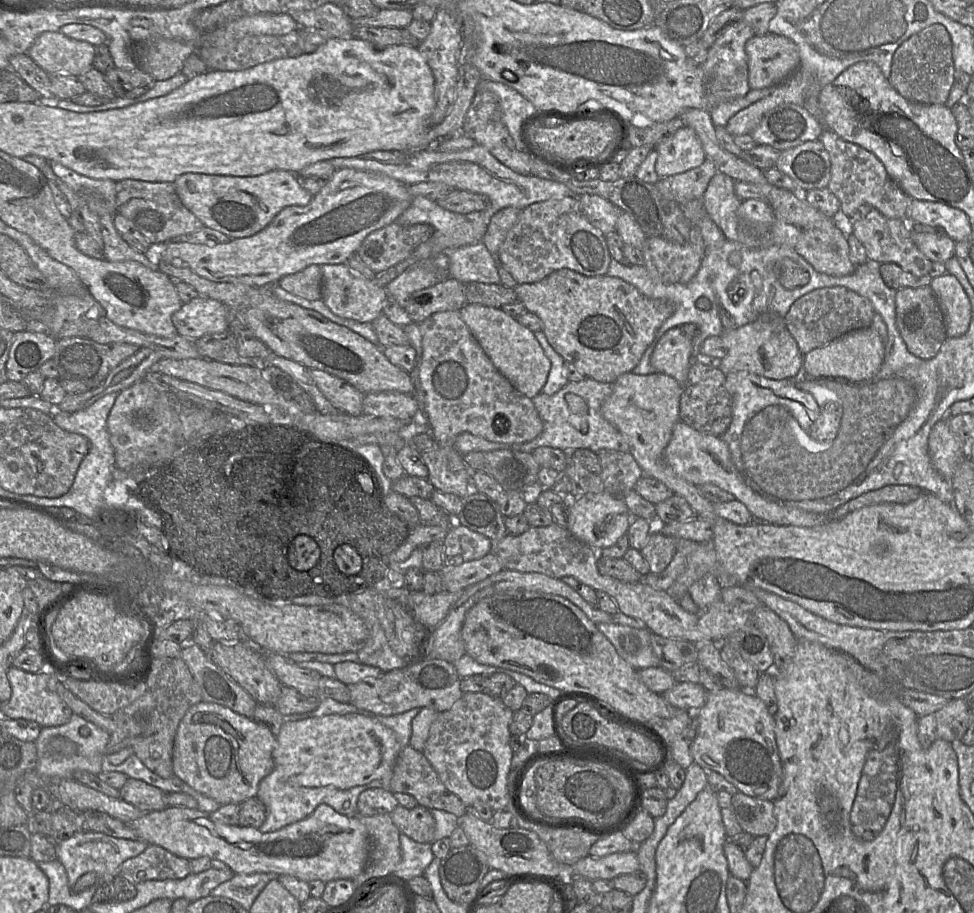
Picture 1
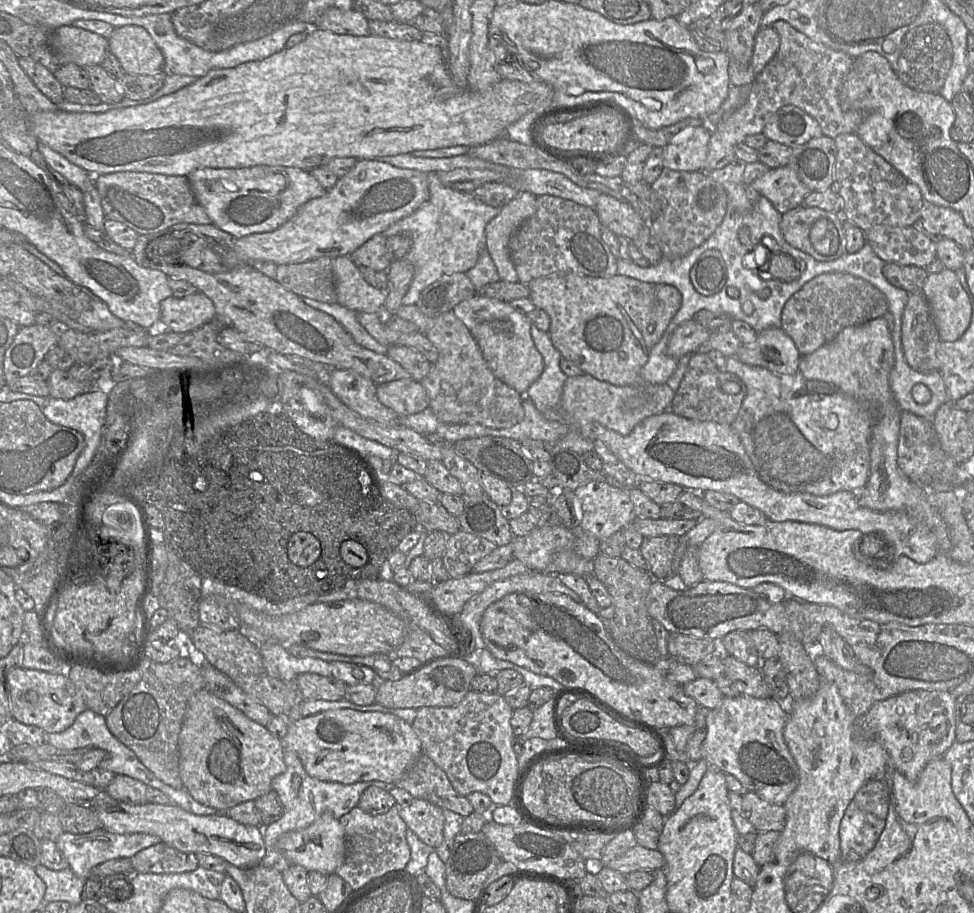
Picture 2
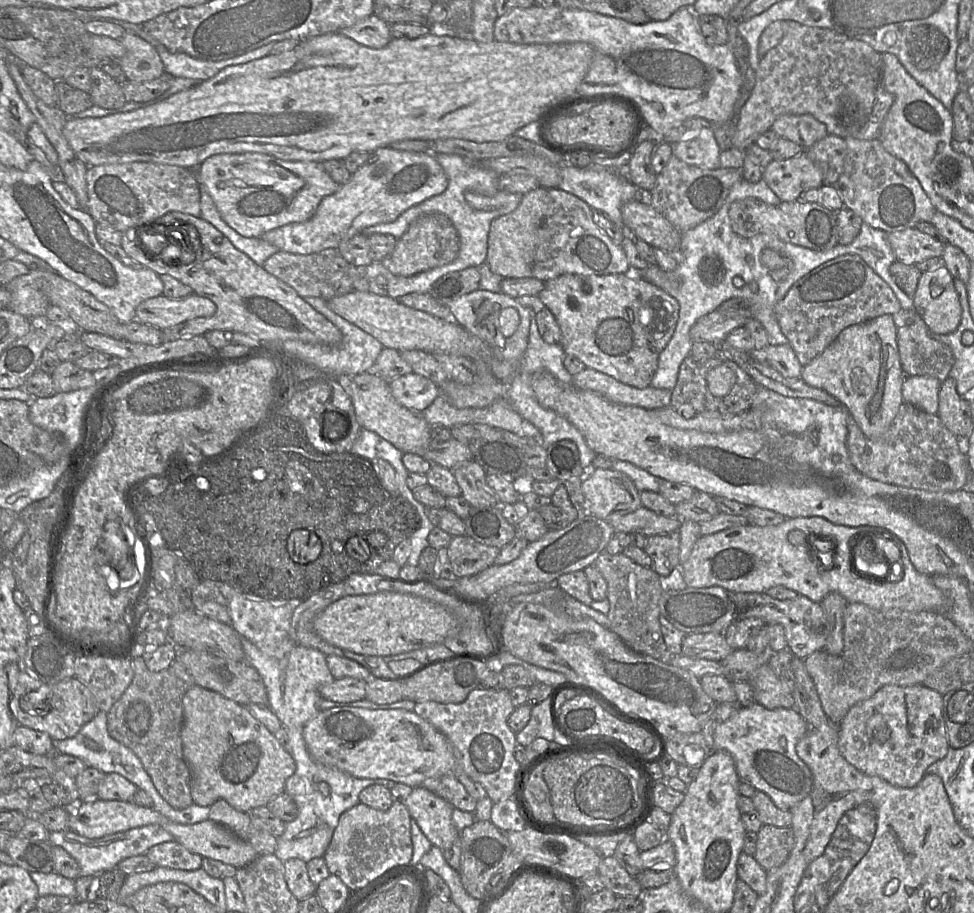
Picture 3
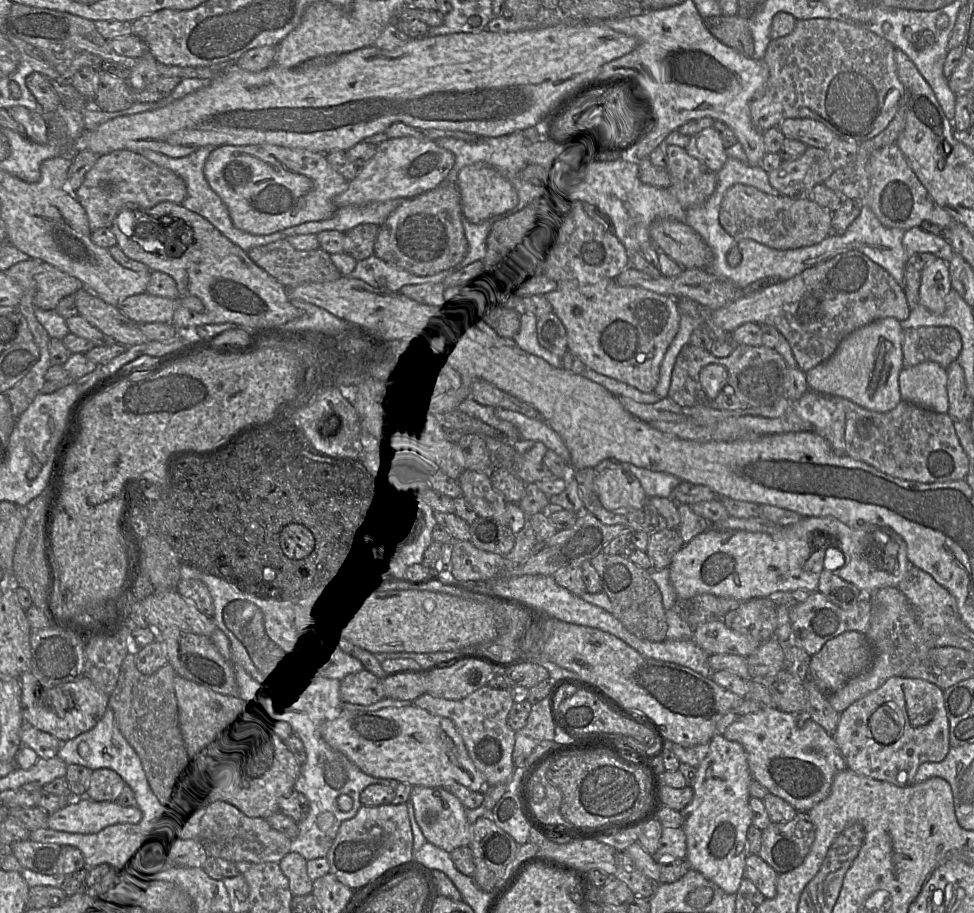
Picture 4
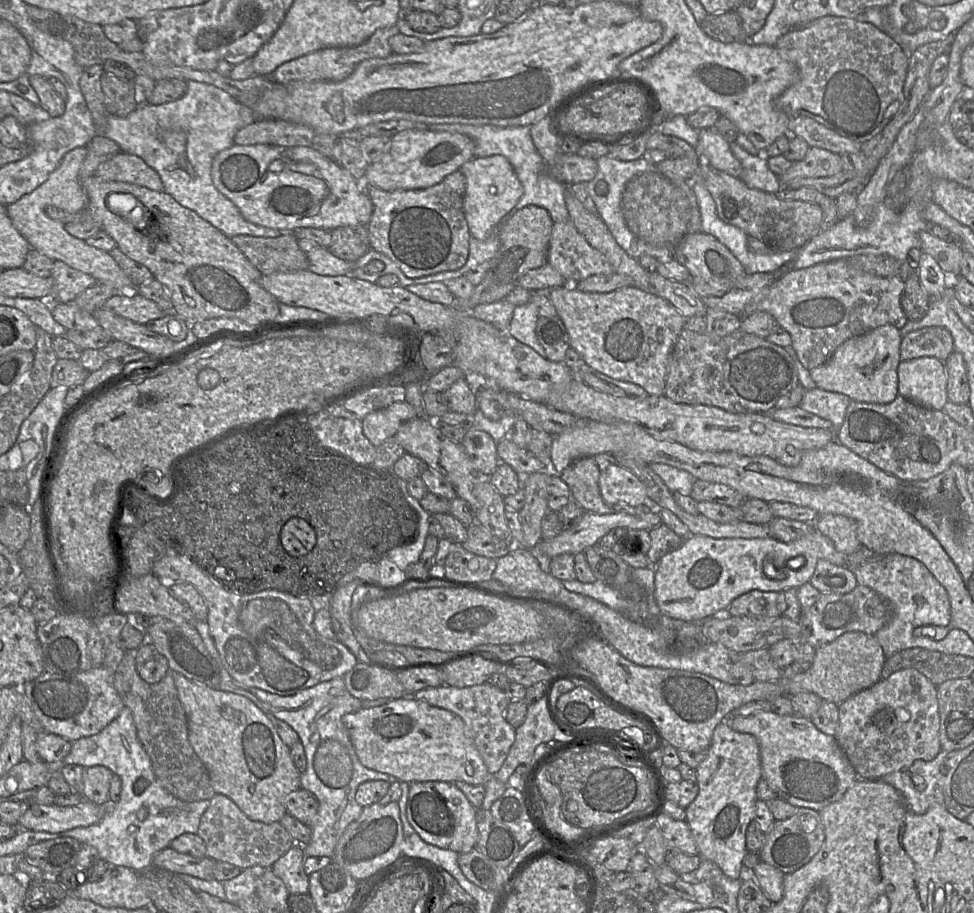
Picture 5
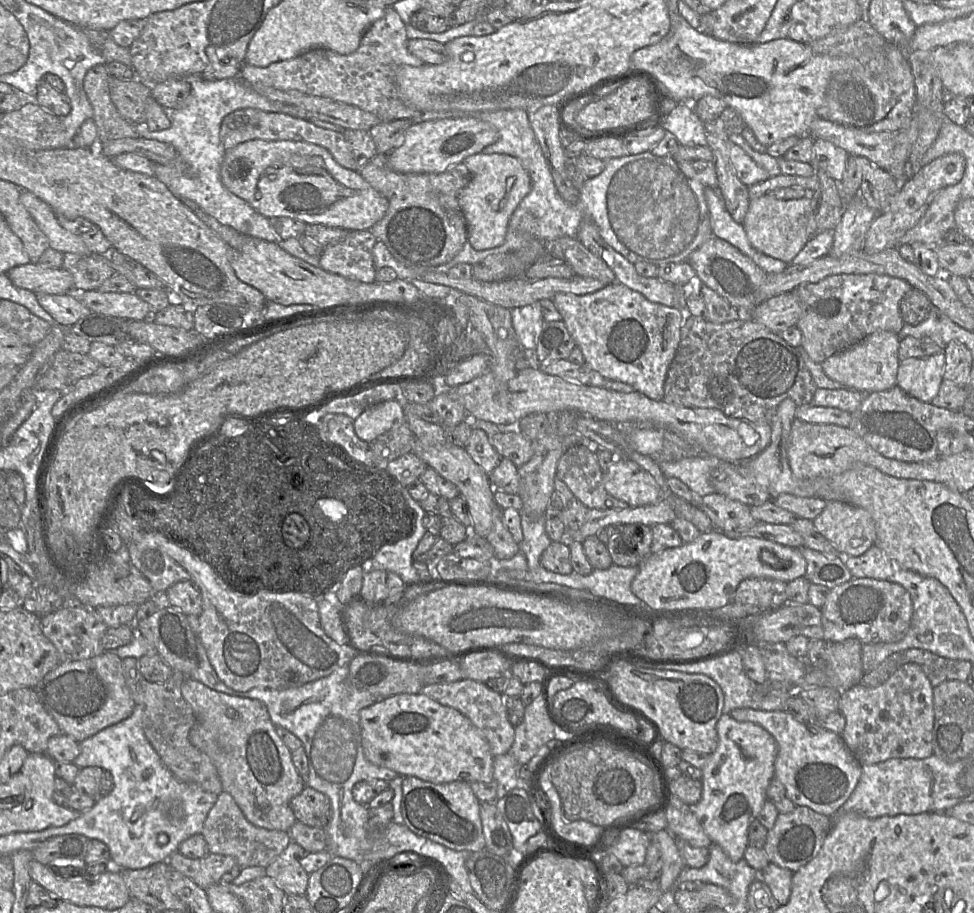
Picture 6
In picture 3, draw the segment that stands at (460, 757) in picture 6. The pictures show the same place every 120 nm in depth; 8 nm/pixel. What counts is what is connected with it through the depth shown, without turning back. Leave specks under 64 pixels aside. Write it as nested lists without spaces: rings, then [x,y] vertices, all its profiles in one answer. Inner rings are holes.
[[[352,707],[319,711],[305,724],[303,738],[316,762],[356,778],[389,779],[418,787],[428,778],[454,775],[477,801],[487,796],[485,788],[459,768],[446,736],[413,711]]]

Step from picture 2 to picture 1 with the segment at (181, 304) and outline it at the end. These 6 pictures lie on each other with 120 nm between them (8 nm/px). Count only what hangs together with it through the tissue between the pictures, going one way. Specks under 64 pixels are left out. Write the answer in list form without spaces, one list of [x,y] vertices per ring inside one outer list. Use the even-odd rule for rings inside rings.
[[[198,296],[183,303],[172,322],[178,335],[189,339],[221,334],[228,329],[228,309],[217,300]]]

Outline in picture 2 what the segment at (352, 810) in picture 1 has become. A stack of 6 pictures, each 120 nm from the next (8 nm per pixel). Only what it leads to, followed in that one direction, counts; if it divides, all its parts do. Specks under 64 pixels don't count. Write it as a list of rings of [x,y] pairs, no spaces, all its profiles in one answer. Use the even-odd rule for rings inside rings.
[[[284,749],[284,762],[287,766],[286,771],[276,776],[271,782],[272,790],[277,792],[284,805],[284,814],[278,821],[263,828],[266,854],[260,862],[264,867],[276,869],[281,873],[291,865],[282,851],[277,848],[277,842],[281,836],[310,826],[324,812],[332,812],[336,819],[341,818],[354,807],[358,806],[361,794],[368,787],[377,786],[388,792],[395,787],[394,783],[385,783],[377,780],[356,782],[353,784],[318,780],[311,777],[305,771],[298,755],[294,751],[288,749]]]

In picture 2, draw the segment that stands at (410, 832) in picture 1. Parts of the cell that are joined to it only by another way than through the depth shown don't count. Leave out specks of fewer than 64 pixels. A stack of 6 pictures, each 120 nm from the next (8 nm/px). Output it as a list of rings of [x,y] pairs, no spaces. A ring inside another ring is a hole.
[[[414,798],[407,806],[399,806],[399,815],[418,838],[434,849],[444,840],[443,809],[427,800]]]

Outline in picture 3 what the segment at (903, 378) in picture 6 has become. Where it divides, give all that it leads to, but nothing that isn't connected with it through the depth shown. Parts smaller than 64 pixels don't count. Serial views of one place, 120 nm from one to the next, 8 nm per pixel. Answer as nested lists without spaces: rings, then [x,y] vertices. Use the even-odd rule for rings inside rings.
[[[931,375],[906,376],[902,385],[903,401],[930,414],[937,414],[941,381]]]

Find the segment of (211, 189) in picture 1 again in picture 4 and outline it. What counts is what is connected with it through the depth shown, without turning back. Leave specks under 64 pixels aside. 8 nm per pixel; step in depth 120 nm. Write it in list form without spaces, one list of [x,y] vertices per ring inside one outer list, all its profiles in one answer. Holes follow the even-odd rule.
[[[275,145],[220,146],[207,158],[204,175],[212,190],[226,204],[236,228],[253,235],[269,235],[333,216],[337,210],[334,199],[348,188],[349,181],[329,164],[326,155]]]

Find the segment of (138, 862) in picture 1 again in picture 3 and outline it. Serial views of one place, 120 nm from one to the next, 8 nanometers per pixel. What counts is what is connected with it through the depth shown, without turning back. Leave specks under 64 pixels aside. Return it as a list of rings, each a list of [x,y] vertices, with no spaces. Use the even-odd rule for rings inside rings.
[[[173,840],[157,844],[148,849],[145,855],[156,867],[193,871],[202,866],[203,857],[192,853],[183,845]]]

